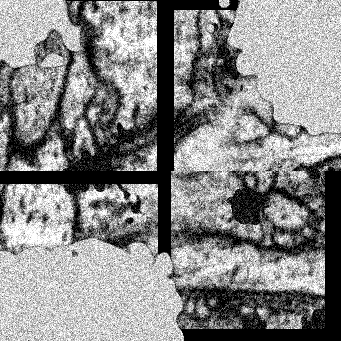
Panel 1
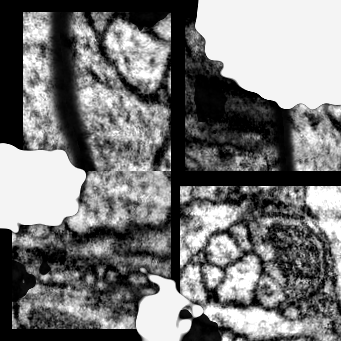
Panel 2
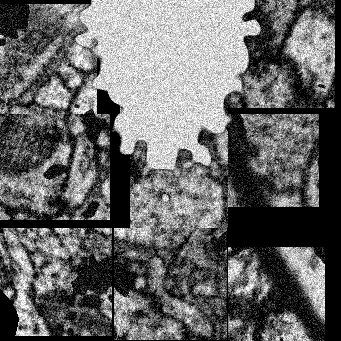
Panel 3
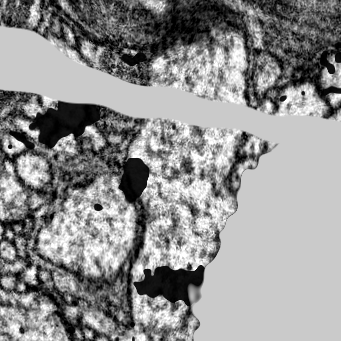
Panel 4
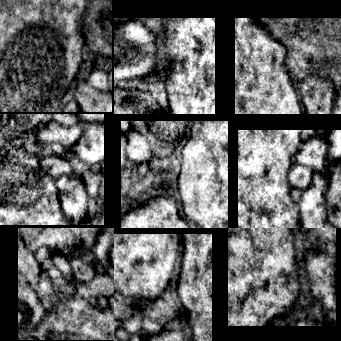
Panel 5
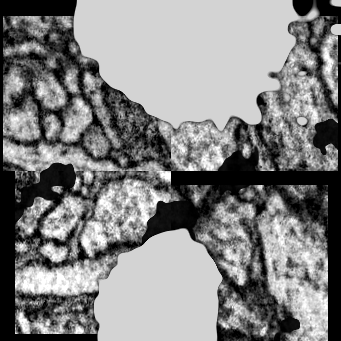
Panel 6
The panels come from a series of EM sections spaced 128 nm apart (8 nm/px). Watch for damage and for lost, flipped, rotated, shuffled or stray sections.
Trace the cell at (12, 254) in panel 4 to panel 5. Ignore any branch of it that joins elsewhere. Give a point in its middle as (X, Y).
(83, 273)

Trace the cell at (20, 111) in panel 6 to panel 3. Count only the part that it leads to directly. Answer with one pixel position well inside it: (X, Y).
(53, 95)

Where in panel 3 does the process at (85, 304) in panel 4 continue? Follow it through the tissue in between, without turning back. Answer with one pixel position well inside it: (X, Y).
(205, 288)

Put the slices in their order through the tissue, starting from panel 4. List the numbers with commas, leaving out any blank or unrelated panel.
4, 5, 3, 2, 6, 1

